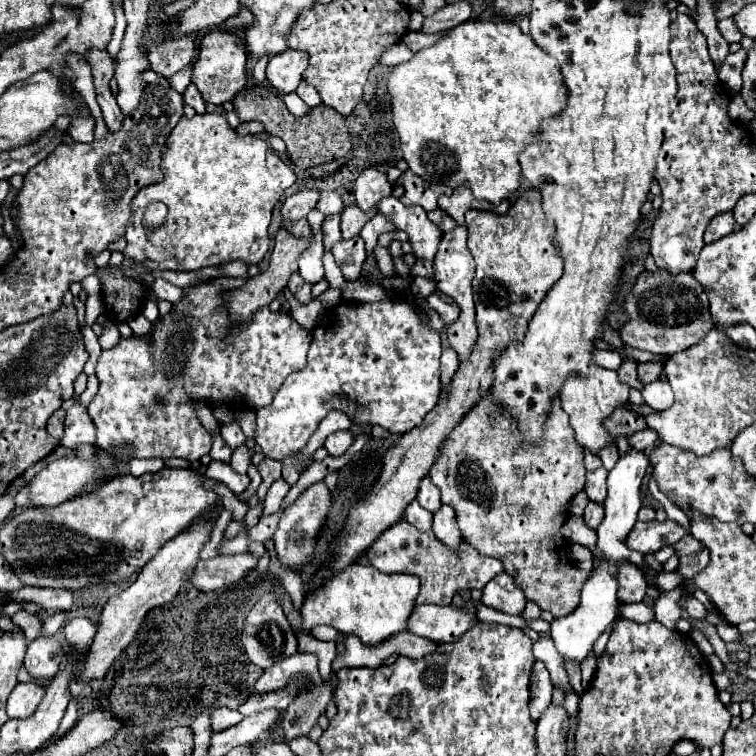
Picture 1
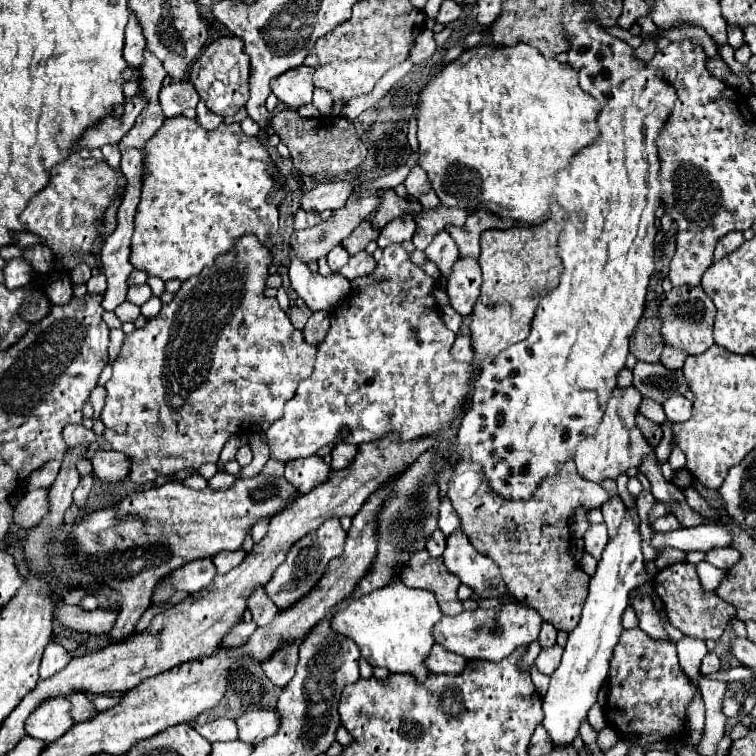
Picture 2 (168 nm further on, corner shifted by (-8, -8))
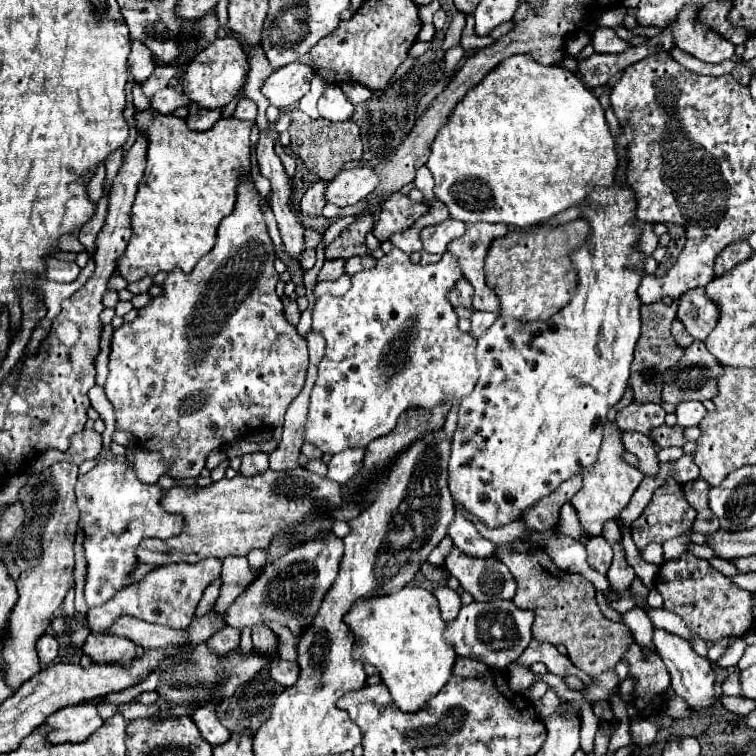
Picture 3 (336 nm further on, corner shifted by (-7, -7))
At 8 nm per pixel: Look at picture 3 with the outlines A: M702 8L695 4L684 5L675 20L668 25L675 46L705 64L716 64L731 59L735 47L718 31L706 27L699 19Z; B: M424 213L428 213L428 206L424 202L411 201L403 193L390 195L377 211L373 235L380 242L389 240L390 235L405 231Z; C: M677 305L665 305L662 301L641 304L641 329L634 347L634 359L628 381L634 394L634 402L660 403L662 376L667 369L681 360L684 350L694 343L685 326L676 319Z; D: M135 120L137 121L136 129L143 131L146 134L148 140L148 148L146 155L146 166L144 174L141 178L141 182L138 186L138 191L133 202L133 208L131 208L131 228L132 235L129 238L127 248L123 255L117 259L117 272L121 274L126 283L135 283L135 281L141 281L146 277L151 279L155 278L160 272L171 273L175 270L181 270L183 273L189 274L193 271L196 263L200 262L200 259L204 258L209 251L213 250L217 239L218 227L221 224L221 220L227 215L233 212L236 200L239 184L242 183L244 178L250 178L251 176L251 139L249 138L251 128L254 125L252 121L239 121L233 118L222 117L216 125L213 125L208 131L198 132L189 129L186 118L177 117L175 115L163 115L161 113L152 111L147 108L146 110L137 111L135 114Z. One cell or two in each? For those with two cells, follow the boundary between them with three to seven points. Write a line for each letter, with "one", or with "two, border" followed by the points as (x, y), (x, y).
A: one
B: one
C: two, border (675, 317), (670, 324), (669, 332), (674, 341), (684, 349)
D: one

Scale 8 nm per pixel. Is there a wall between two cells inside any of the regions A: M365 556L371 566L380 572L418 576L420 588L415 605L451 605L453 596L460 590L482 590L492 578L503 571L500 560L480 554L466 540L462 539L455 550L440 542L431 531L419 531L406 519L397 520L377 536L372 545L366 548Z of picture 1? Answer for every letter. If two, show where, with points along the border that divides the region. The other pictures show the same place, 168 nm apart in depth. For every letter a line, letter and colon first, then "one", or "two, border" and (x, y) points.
A: one

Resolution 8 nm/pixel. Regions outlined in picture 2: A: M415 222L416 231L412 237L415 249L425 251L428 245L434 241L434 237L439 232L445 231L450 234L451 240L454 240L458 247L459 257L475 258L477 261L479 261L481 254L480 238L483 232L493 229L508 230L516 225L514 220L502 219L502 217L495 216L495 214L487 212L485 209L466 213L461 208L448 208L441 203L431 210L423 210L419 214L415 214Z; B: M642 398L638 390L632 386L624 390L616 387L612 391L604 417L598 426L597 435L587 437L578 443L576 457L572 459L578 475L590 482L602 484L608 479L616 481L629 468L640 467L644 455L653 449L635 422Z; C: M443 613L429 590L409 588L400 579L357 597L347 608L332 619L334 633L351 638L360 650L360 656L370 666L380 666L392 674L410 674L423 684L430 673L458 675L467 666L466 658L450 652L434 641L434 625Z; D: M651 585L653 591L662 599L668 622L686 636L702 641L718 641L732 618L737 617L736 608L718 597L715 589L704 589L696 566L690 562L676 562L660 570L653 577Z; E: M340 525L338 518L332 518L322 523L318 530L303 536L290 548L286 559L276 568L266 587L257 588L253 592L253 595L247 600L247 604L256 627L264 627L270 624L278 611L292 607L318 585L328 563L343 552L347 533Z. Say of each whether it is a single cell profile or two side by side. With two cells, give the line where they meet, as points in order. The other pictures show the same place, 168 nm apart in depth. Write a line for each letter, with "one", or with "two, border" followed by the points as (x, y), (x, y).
A: two, border (468, 213), (465, 221), (459, 226), (448, 224), (444, 228), (445, 230)
B: one
C: two, border (437, 643), (429, 651), (425, 659), (425, 664), (430, 672)
D: one
E: two, border (264, 587), (265, 594), (279, 610)

